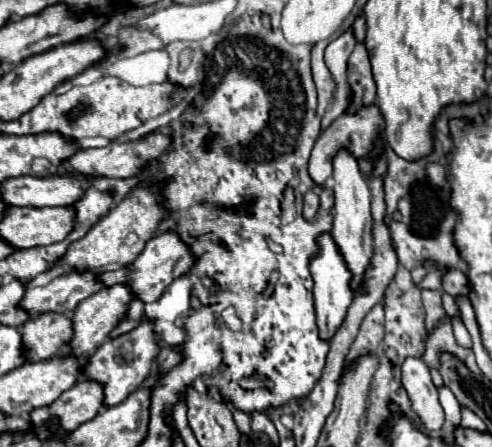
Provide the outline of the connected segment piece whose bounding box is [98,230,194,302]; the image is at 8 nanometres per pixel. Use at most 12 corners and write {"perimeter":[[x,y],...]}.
{"perimeter":[[158,232],[134,262],[98,272],[104,288],[124,284],[156,302],[194,256],[174,232]]}

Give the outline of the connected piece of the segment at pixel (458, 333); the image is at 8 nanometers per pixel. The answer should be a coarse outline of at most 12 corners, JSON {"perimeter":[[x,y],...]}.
{"perimeter":[[456,316],[452,318],[454,336],[464,348],[472,346],[464,322]]}

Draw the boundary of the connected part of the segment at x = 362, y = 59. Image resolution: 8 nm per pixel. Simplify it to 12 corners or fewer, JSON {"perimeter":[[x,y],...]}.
{"perimeter":[[364,42],[348,58],[350,106],[376,102],[376,82]]}

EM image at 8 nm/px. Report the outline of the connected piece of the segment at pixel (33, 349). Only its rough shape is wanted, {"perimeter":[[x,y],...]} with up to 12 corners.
{"perimeter":[[68,314],[30,318],[20,332],[24,360],[48,362],[72,336]]}

